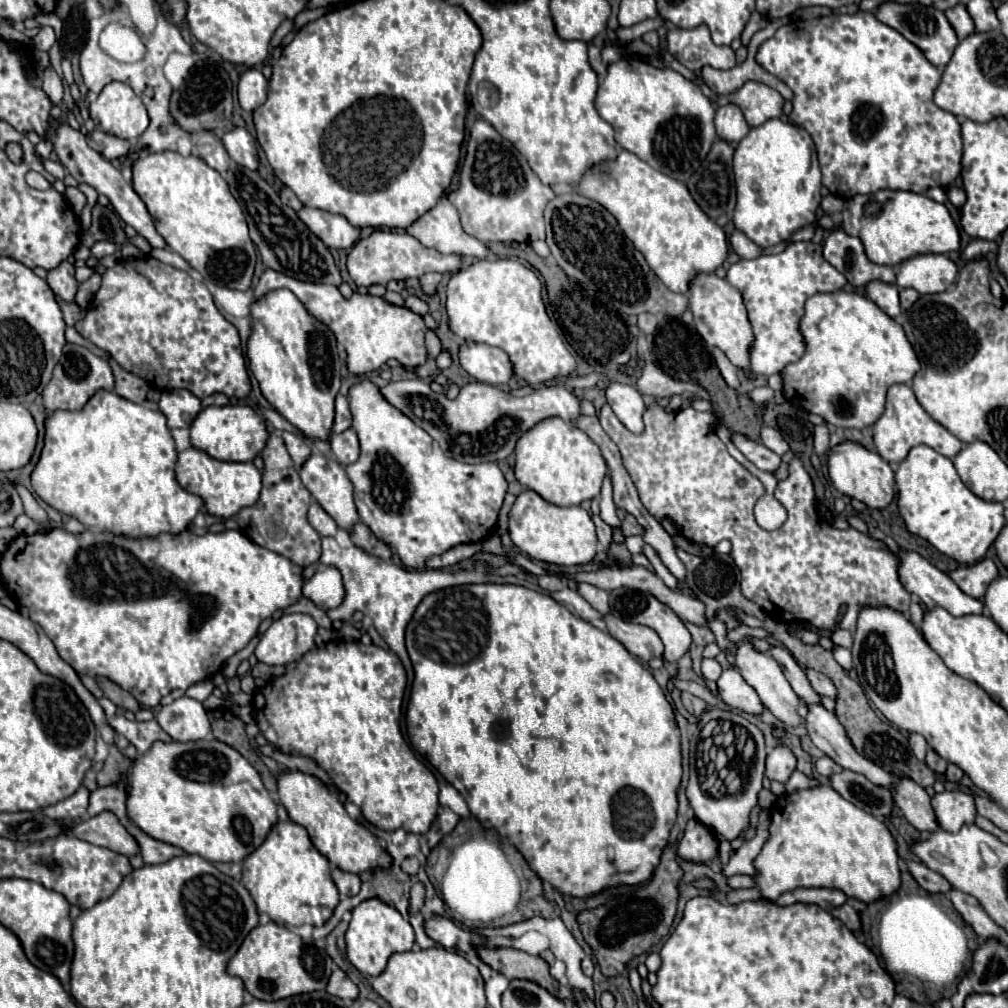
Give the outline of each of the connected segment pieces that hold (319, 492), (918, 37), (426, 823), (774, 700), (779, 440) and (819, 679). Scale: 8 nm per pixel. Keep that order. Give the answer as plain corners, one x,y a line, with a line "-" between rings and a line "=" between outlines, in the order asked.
313,454
299,474
315,502
321,504
339,528
351,532
359,522
359,516
353,504
353,484
349,482
343,466
337,460
=
885,2
879,6
877,10
877,18
881,22
885,22
887,26
895,28
897,32
901,32
909,42
913,42
929,62
933,62
939,70
943,70
949,62
949,58
953,56
953,50
957,48
957,34
953,30
953,26
949,24
947,16
931,6
921,6
921,4
897,4
897,2
=
333,640
333,642
327,642
327,644
321,646
321,648
309,650
299,662
293,662
293,664
287,668
287,672
285,672
283,676
273,678
273,680
267,682
263,688
259,688
259,690
255,692
255,698
253,698
253,714
255,714
255,722
257,722
257,726
261,728
263,736
265,736
273,746
281,748
285,754
301,754
301,756
313,758
313,760
333,778
335,786
337,786
343,794
347,794
347,800
361,808
365,820
369,820
369,822
375,824
377,828
389,830
389,832
393,832
393,830
397,830
397,828
403,828
405,832
409,830
411,834
427,834
427,830
431,828
431,822
435,820
437,810
439,810
439,786
437,786
437,780
435,780
433,772
431,772
423,762
419,762
410,745
406,742
405,738
401,736
399,718
401,718
401,704
403,704
405,686
407,686
405,668
401,666
401,660
397,658
397,654
393,654
391,650
383,650
383,648
379,648
379,646
375,646
375,644
365,646
365,644
361,644
361,642
=
741,640
741,642
737,642
737,646
735,646
735,668
737,668
739,674
745,678
745,682
755,688
755,692
757,692
759,698
761,698
761,702
775,714
777,720
781,720
785,726
795,726
795,724
803,722
803,720
797,716
797,712
795,712
795,708
799,706
801,700
799,700
799,696
793,692
791,684
787,682
787,678
785,678
781,666
775,662
773,656
755,650
755,646
753,646
751,640
=
763,426
761,428
761,442
769,448
769,450
773,450
775,454
779,454
779,456
783,456
783,454
787,454
791,448
789,448
789,444
787,444
787,440
777,432
777,430
773,430
773,428
769,428
769,426
=
803,668
803,670
805,670
805,674
807,674
807,678
809,678
809,684
813,686
815,692
825,694
825,696
829,696
829,698
835,698
837,690
835,690
833,682
829,682
829,678
825,678
825,674
815,672
813,668

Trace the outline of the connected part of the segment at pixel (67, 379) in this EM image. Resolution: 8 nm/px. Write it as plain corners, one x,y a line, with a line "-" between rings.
67,344
63,348
63,356
53,370
53,378
43,390
43,402
47,412
55,410
81,410
97,390
113,390
113,372
107,360
91,354
87,348
77,344

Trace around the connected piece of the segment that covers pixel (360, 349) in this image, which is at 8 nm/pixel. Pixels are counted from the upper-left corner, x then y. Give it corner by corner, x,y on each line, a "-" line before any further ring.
265,270
257,288
253,290
253,298
259,300
267,292
279,288
289,288
299,298
299,302
307,308
307,312
335,334
337,342
347,350
347,368
355,376
379,370
389,358
395,358
409,368
423,366
429,358
425,346
427,326
419,314
415,314
405,306
395,306
385,302
383,298
371,294
359,294
359,292
353,292
351,298
345,298
337,290
337,286
301,282
275,270

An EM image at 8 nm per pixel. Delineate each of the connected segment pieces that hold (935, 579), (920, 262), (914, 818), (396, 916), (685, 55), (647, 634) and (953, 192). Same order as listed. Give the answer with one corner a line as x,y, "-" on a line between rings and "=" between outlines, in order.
903,550
899,554
899,578
903,582
903,586
907,588
907,592
915,594
927,608
945,608
949,614
953,616
969,616
969,614
983,614
983,602
977,598
971,598
969,594
965,594
945,572
937,570
933,564
929,564
925,558
921,558
917,552
909,552
=
921,254
899,264
897,286
915,288
921,294
945,292
957,278
957,266
943,254
=
897,778
895,786
897,786
895,802
909,822
917,830
927,830
927,832
939,830
939,822
929,804
927,792
915,782
909,782
909,778
=
371,898
361,902
353,910
353,918
345,932
347,958
363,976
379,976
387,968
387,960
395,952
409,952
415,944
415,932
411,924
389,904
=
697,26
693,30
669,30
667,32
669,54
675,56
689,70
701,70
703,66
733,68
735,52
731,46
713,44
709,30
=
605,614
603,620
609,634
617,638
633,656
641,658
643,662
649,662
651,658
663,658
663,644
655,630
641,624
625,622
621,618
615,618
613,614
=
957,186
947,188
947,198
949,198
949,202
951,202
953,206
957,206
957,208
961,208
961,206
965,204
965,200
967,200
965,190
963,190
963,188
957,188

